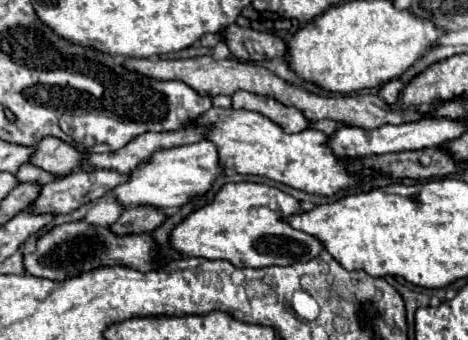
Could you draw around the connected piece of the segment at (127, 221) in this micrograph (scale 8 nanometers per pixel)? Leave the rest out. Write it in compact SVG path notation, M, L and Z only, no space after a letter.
M129 206L123 210L123 214L119 216L119 220L115 224L111 224L111 232L125 236L125 234L143 234L143 232L153 232L161 222L165 220L165 216L151 208L151 206Z

